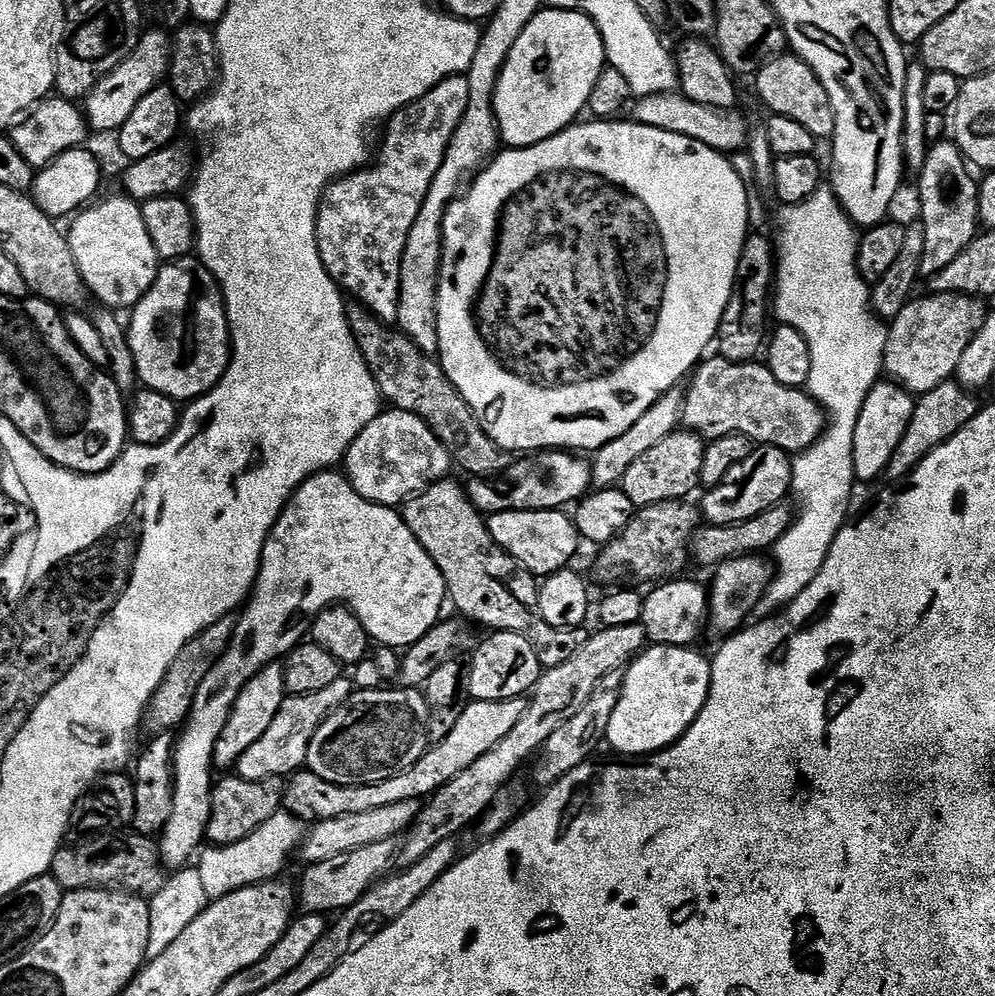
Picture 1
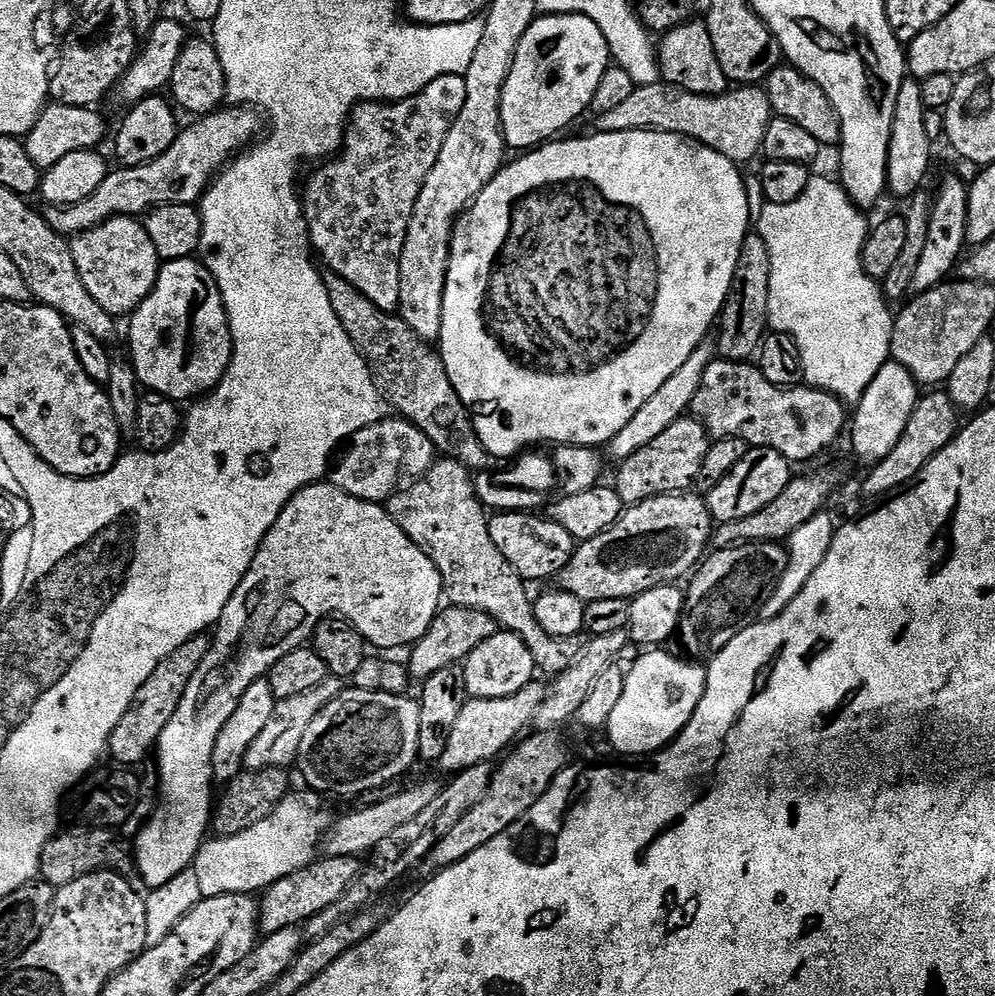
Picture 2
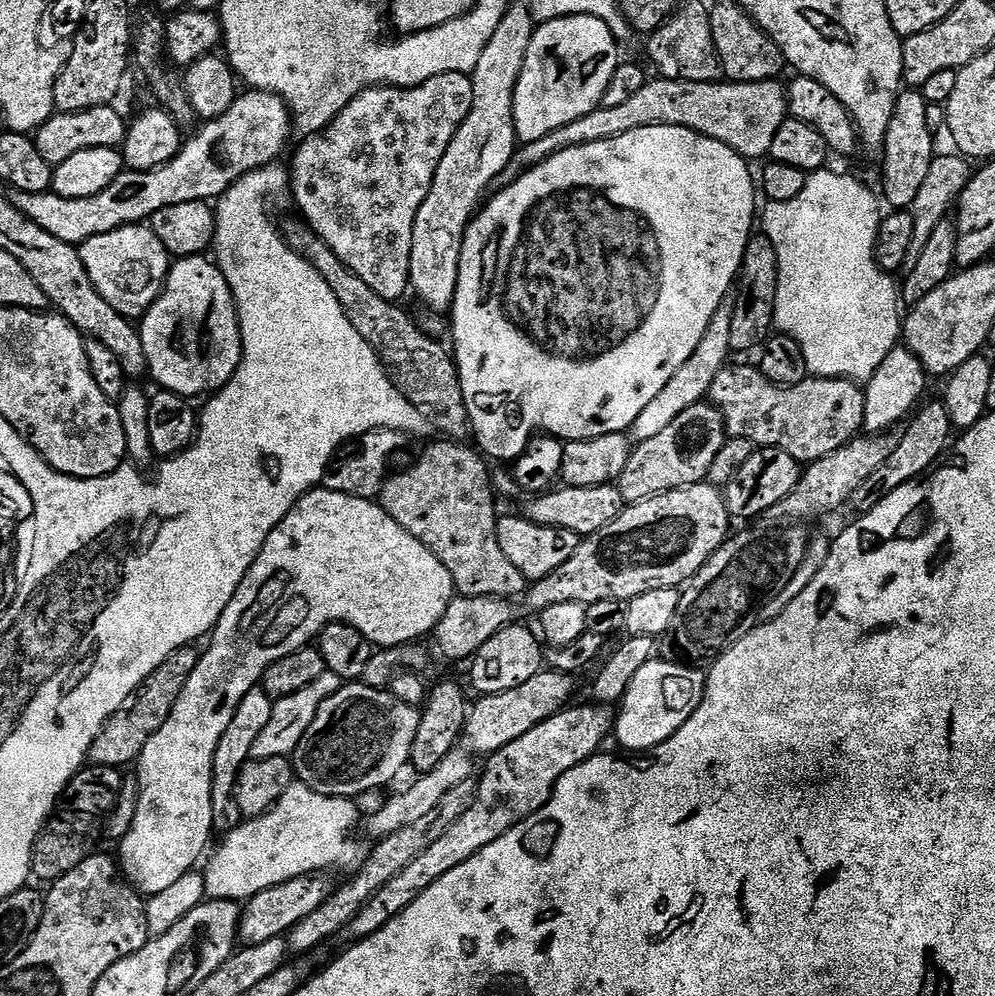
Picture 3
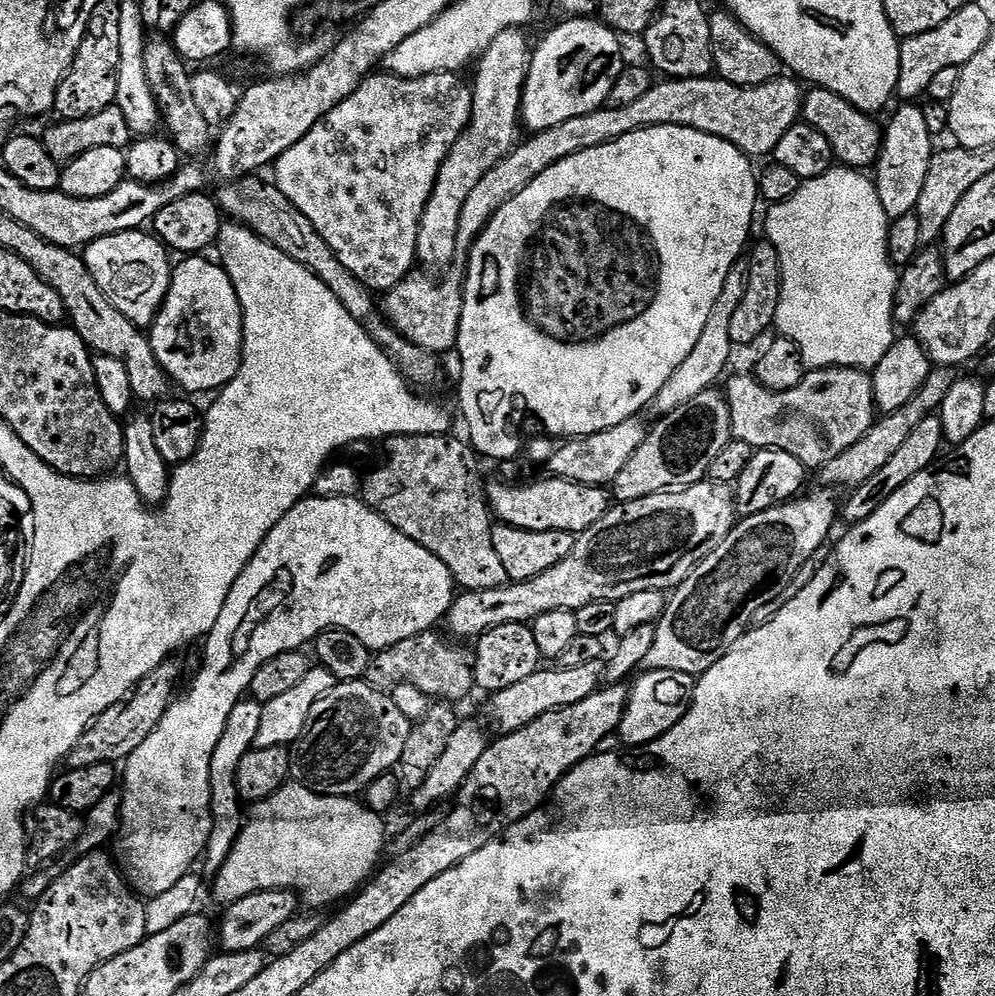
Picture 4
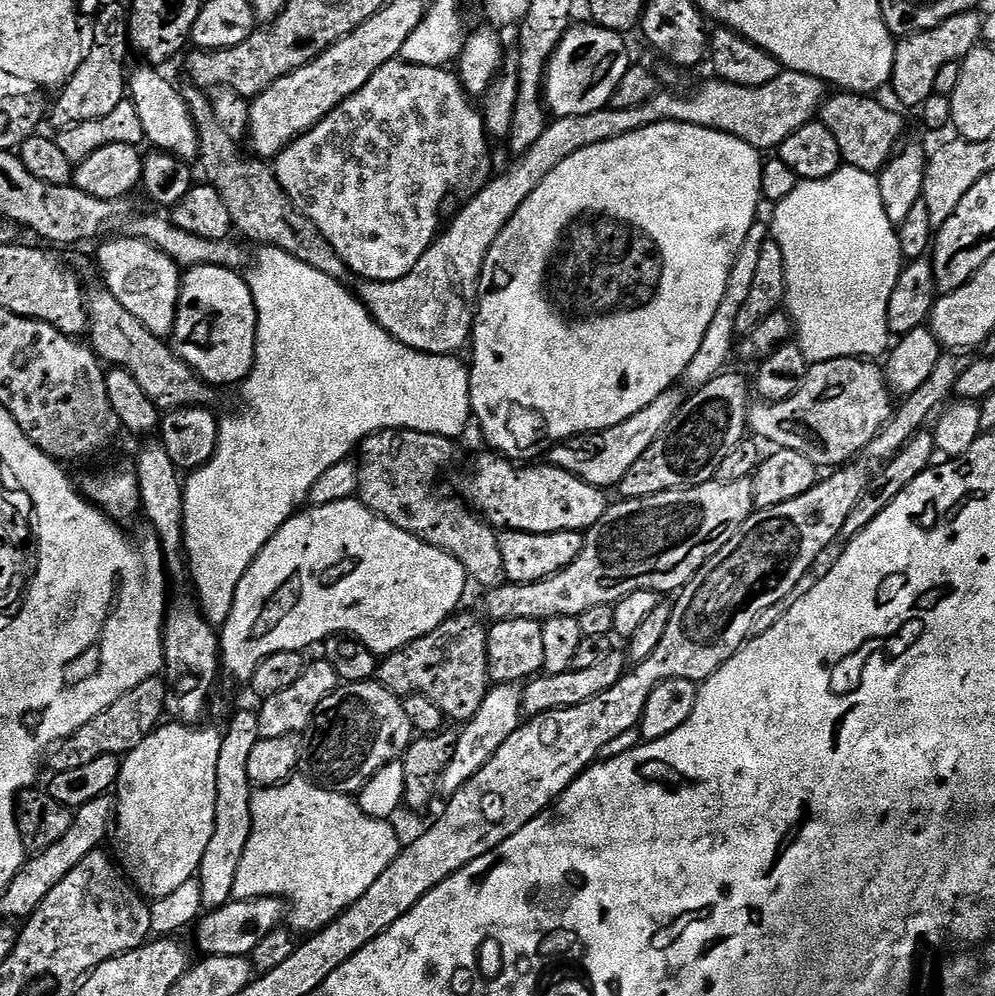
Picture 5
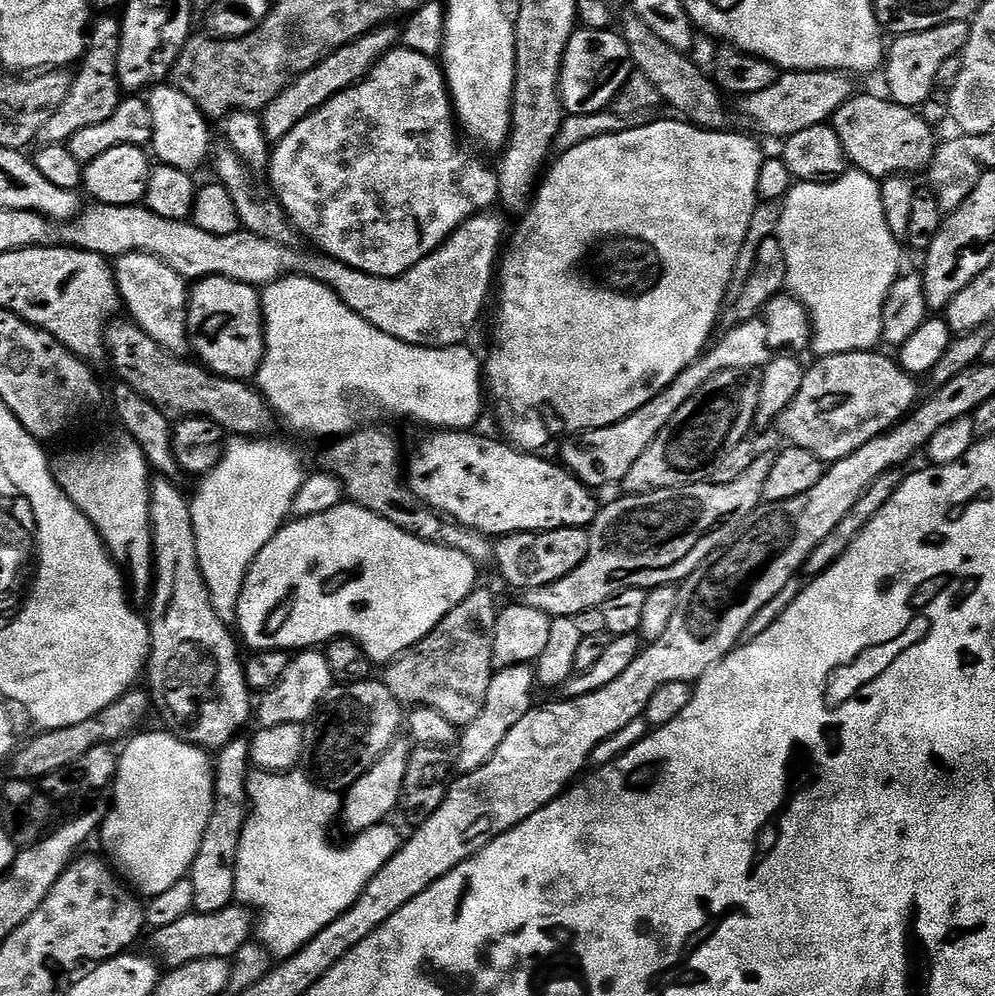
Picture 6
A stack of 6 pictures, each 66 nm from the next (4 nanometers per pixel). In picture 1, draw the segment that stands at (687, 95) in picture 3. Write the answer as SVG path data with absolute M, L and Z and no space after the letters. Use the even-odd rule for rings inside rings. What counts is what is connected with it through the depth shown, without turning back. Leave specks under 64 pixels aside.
M679 91L663 92L641 96L631 105L631 119L642 126L650 126L658 130L666 130L670 134L682 134L686 138L694 138L716 152L736 154L745 147L748 139L749 125L739 116L739 111L714 106L702 106Z

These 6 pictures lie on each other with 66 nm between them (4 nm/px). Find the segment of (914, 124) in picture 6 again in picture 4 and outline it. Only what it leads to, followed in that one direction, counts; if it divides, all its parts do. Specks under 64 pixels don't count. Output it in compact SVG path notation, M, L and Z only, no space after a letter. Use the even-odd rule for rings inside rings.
M816 86L811 91L804 98L803 123L814 126L814 130L818 130L818 134L822 134L826 142L830 142L833 157L843 167L871 169L880 157L880 144L884 140L881 125L876 125L877 117L854 107L850 102L846 102L846 98L825 88Z

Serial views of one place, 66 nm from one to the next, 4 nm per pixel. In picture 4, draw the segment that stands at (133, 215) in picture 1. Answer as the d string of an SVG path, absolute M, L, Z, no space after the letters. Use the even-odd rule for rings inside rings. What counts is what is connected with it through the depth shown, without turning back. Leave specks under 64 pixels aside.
M137 230L110 234L106 238L98 238L82 252L85 266L94 282L98 282L108 296L108 301L142 330L151 329L156 315L160 313L170 290L174 267L173 261L168 261L169 249L155 235L147 236L146 233Z

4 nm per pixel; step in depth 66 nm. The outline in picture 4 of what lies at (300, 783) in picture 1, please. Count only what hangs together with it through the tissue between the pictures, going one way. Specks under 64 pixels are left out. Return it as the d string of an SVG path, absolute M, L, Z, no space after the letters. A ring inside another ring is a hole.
M590 662L587 666L575 668L544 666L530 674L530 678L522 678L522 682L517 682L515 686L506 686L506 690L491 693L492 705L488 708L488 716L497 733L517 732L530 726L530 722L542 718L542 714L550 714L590 698L590 694L600 691L605 680L606 668L601 662Z

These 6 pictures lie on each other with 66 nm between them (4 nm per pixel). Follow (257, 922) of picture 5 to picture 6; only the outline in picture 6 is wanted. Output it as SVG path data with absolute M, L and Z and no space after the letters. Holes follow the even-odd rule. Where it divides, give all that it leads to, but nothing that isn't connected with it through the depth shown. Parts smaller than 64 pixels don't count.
M233 902L217 912L190 911L176 922L157 928L151 934L151 951L155 959L165 969L171 970L186 966L186 962L198 962L202 958L228 960L236 956L238 950L242 950L242 946L246 946L253 939L254 916L247 907Z

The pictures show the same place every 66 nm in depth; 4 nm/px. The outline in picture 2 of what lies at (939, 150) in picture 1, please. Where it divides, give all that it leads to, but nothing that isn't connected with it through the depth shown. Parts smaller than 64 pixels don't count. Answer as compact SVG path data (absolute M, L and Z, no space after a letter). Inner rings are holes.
M948 176L941 182L936 196L934 192L928 213L930 226L926 234L926 247L923 248L922 258L914 270L913 293L919 294L937 288L957 271L968 244L968 190L967 183L963 184L956 176Z

